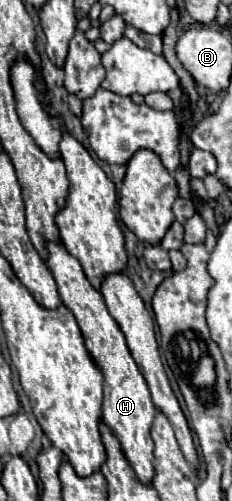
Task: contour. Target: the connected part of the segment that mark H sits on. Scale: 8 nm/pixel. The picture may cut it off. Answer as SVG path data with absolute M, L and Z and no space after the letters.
M47 241L45 249L49 253L47 267L51 269L51 273L57 281L61 301L75 315L77 325L79 325L83 339L85 339L85 347L87 347L89 355L93 357L93 361L103 371L103 377L105 377L105 383L103 383L103 423L113 431L113 435L121 443L123 455L127 457L137 479L143 485L151 485L151 481L155 477L151 427L153 427L157 409L151 401L149 387L147 387L141 371L137 369L137 365L127 349L123 331L119 329L117 321L109 315L103 295L85 277L81 263L59 241Z

